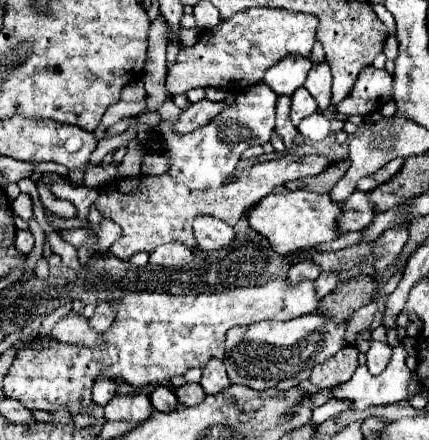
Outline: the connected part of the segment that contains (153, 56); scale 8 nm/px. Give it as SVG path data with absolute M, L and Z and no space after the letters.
M157 18L151 28L149 28L149 48L147 48L147 62L143 68L143 84L147 90L147 106L139 114L151 114L157 112L159 104L163 100L169 100L169 92L165 88L165 78L167 78L167 66L165 66L165 48L167 48L167 24Z

